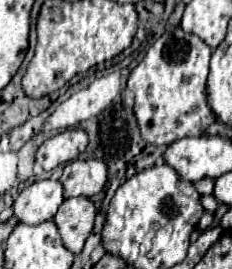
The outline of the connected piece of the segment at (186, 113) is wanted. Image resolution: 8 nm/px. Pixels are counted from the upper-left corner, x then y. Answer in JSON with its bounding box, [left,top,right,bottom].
[126,27,214,145]

